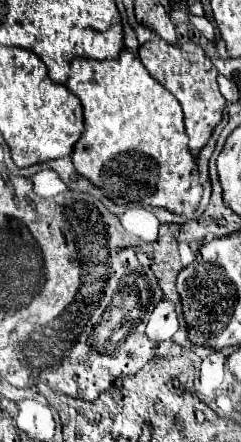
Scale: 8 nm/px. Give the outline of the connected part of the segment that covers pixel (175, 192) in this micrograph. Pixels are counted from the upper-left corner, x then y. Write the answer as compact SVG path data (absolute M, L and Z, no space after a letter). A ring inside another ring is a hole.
M121 50L121 54L113 60L77 58L71 62L71 72L65 86L83 104L85 130L71 152L73 166L83 178L91 180L99 190L105 192L109 200L123 208L159 206L173 214L189 214L199 206L203 188L197 178L197 164L187 148L183 110L177 98L155 78L151 78L135 54Z

